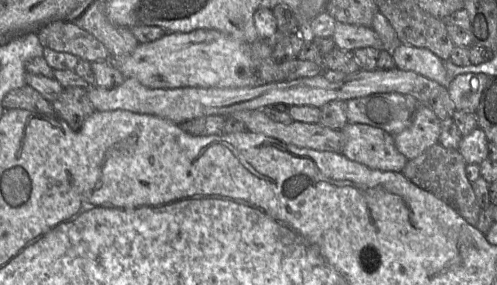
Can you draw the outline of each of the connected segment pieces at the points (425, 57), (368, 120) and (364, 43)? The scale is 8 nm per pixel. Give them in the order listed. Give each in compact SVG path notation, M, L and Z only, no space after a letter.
M399 43L391 53L395 67L416 72L441 86L448 86L449 75L444 62L429 49Z
M400 93L372 94L345 103L347 123L367 124L391 135L402 132L412 124L420 104L412 95Z
M336 21L332 38L336 47L341 50L354 51L365 47L373 47L378 50L384 49L379 35L371 27Z

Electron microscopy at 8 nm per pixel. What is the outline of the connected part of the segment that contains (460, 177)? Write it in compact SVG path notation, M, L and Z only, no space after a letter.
M436 143L418 157L408 160L401 173L418 187L441 199L457 211L471 226L476 227L481 207L472 183L466 176L467 163L457 149L447 149Z

